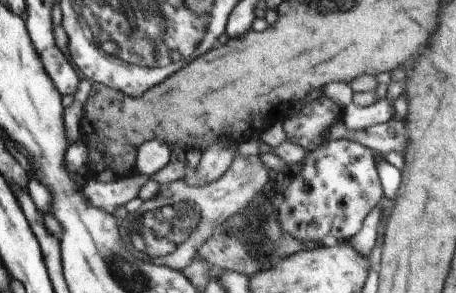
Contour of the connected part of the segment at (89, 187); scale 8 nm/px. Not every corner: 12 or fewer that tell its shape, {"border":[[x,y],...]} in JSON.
{"border":[[85,177],[87,205],[111,213],[136,198],[148,180],[130,177],[101,183]]}

